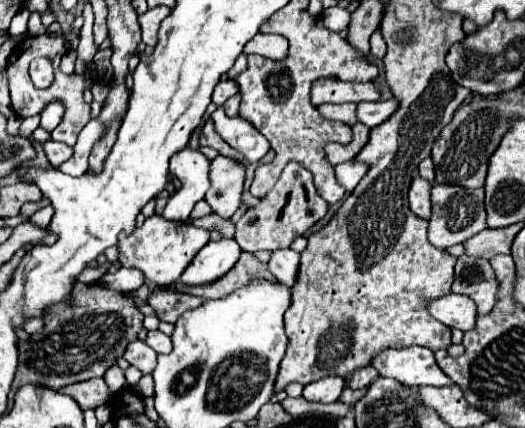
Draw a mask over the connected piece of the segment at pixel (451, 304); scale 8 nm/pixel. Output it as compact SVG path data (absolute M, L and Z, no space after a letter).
M449 293L445 297L429 301L431 315L447 327L471 331L477 321L477 305L467 295Z

